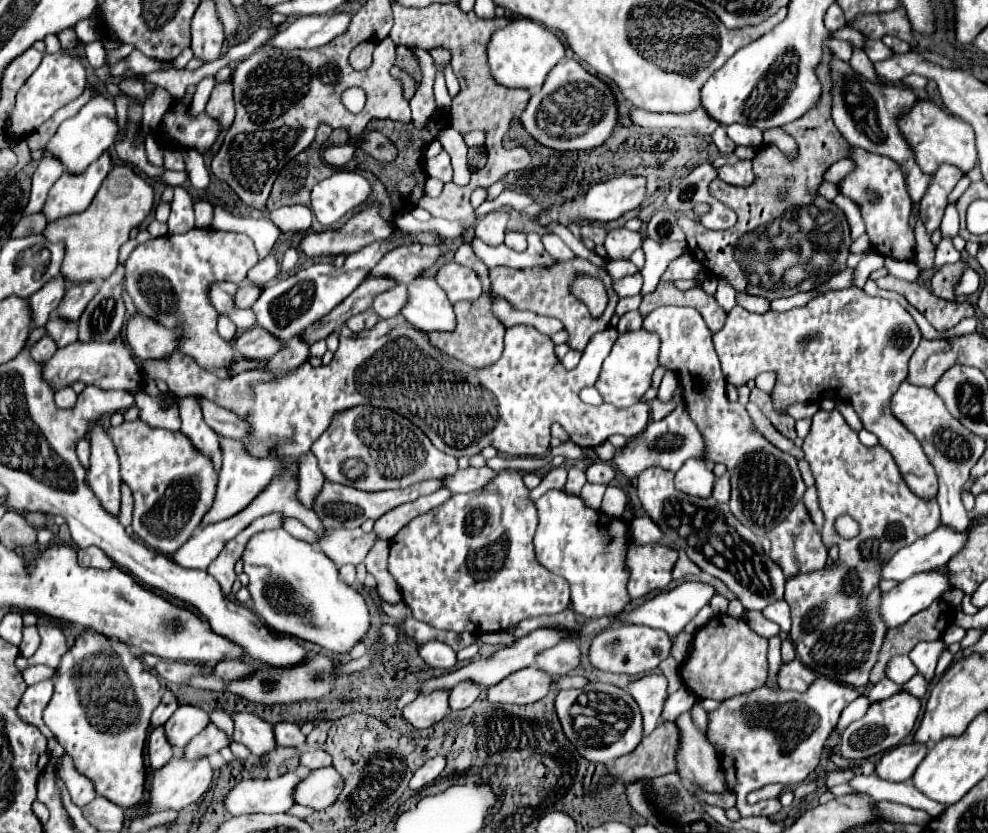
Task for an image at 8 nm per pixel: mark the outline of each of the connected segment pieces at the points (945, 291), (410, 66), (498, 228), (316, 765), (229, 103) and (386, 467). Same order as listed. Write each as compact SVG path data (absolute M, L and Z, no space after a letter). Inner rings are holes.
M958 261L954 265L944 265L940 267L934 277L932 277L932 293L940 299L946 299L946 301L956 301L956 295L954 295L954 283L958 281L960 273L964 269L964 263Z
M396 47L396 65L398 65L402 71L406 71L408 75L412 75L416 81L422 79L418 57L416 57L414 51L410 51L408 47Z
M494 211L476 222L475 236L488 245L502 245L506 223L510 219L510 211Z
M314 749L314 751L304 751L300 755L300 767L308 769L308 771L314 771L314 769L320 769L320 767L328 767L328 765L332 765L332 757L326 751Z
M222 83L214 87L210 101L206 105L206 115L218 119L220 129L226 131L234 121L234 101L232 101L232 87L230 83Z
M370 405L338 411L332 417L330 427L314 443L312 453L316 455L326 479L362 491L402 489L426 479L440 479L458 469L456 459L438 451L430 439L406 417ZM336 427L342 427L342 439L338 443L330 439L330 431Z

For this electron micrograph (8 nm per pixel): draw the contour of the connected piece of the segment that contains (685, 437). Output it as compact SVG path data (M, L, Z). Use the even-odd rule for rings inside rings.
M680 403L664 419L650 421L648 427L640 435L636 435L634 439L630 439L626 443L626 447L614 451L614 457L610 463L616 467L616 471L626 481L632 481L648 467L678 471L684 465L684 461L690 457L702 457L702 435L698 435L698 429L694 427L694 423L690 423L690 419L686 415L686 407L682 407L682 403Z

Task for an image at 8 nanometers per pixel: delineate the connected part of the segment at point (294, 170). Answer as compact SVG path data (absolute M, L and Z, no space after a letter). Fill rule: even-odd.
M320 127L314 143L294 157L280 173L272 187L268 209L278 209L284 205L306 205L310 207L312 187L334 173L334 167L320 159L320 145L332 133L330 127Z

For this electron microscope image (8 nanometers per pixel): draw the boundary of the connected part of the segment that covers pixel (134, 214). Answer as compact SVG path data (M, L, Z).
M118 165L104 179L98 195L94 197L86 211L48 223L44 231L46 239L66 243L66 259L60 271L66 277L66 281L82 283L110 277L118 265L118 251L128 241L128 233L148 217L152 205L154 205L152 185L138 177L132 171L132 167Z

